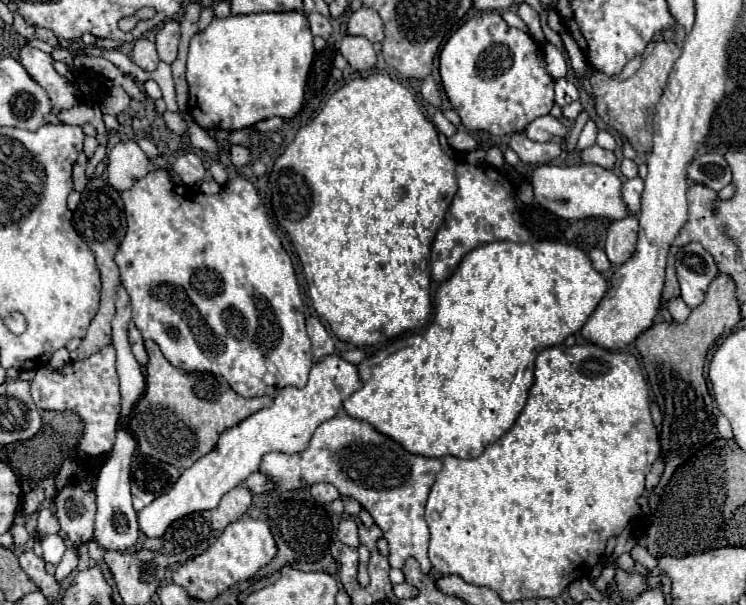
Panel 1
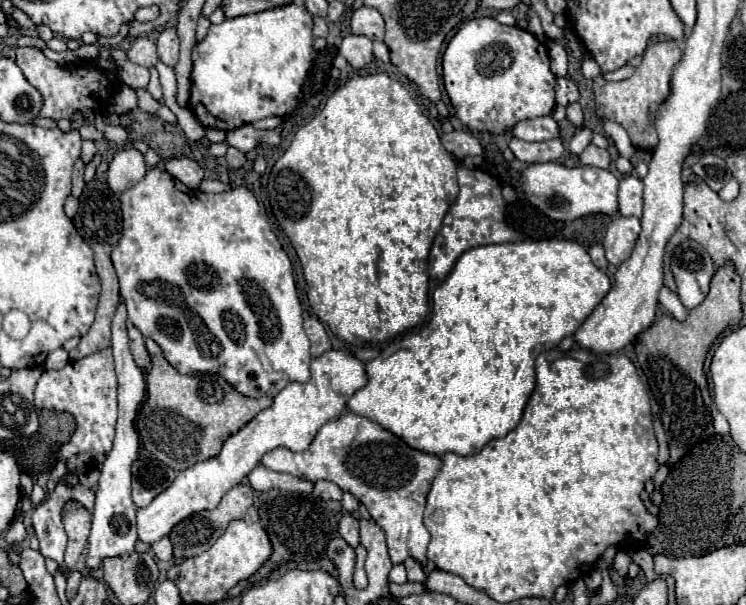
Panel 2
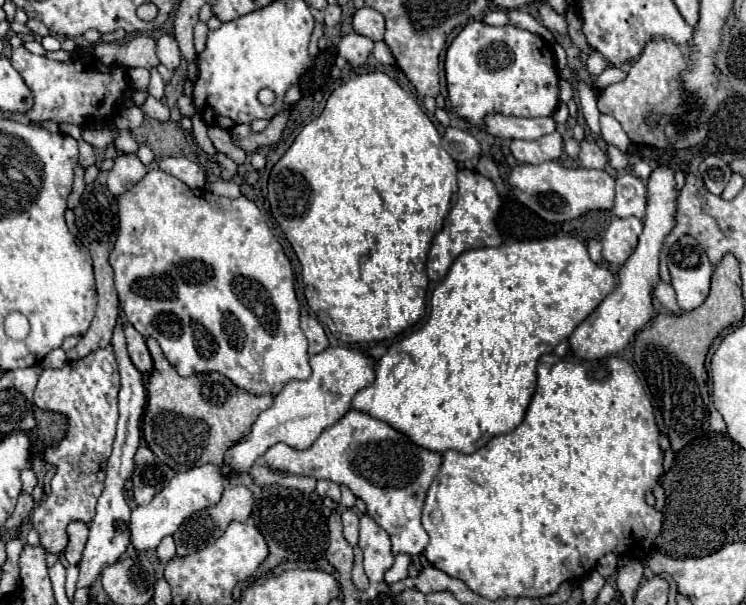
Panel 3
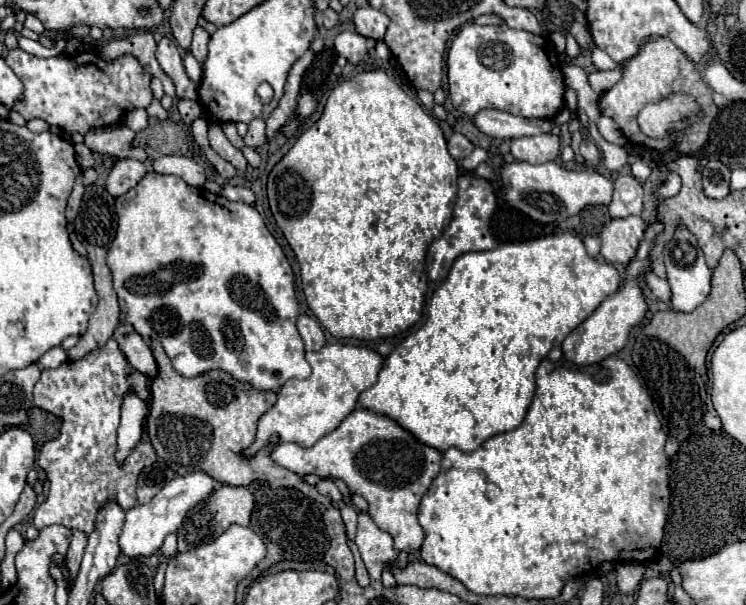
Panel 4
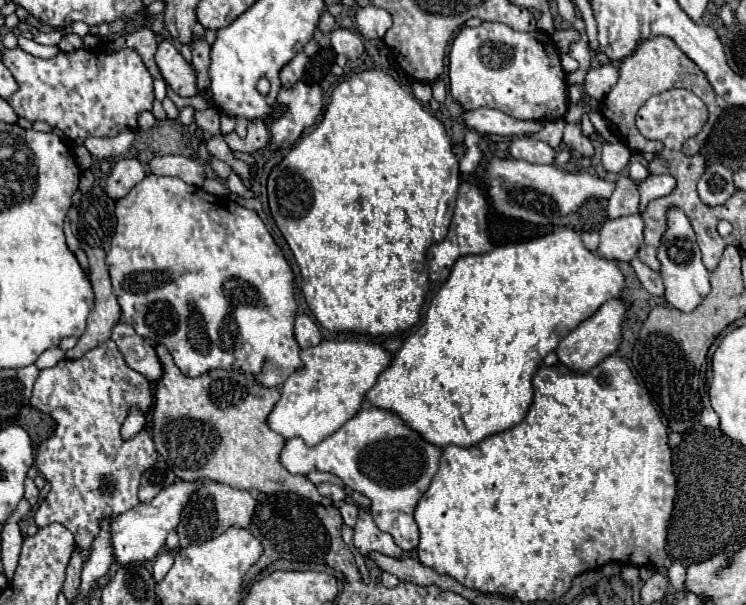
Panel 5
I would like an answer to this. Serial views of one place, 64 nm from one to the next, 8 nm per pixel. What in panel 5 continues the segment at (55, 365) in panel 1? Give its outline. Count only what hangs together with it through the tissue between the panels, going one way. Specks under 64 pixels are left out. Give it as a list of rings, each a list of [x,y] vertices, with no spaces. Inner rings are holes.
[[[48,348],[48,350],[36,360],[36,366],[42,370],[42,368],[48,368],[48,366],[58,364],[62,358],[64,358],[64,352],[62,352],[60,348]]]

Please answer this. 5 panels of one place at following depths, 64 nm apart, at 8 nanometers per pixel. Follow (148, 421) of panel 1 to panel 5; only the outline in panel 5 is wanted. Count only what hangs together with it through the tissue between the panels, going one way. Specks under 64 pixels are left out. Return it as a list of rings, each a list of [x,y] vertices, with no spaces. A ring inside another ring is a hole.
[[[160,344],[156,346],[156,352],[162,362],[164,374],[156,386],[156,404],[152,410],[152,436],[154,436],[158,454],[166,460],[166,464],[180,480],[186,480],[186,482],[216,480],[216,482],[228,482],[232,488],[238,488],[238,490],[256,488],[264,494],[294,492],[316,504],[332,506],[332,500],[320,496],[316,486],[306,476],[290,474],[280,462],[284,438],[268,428],[268,416],[276,406],[276,402],[280,400],[278,388],[264,388],[256,382],[252,374],[236,372],[236,370],[210,370],[198,378],[190,378],[190,376],[184,376],[180,368],[174,364],[168,348]]]

